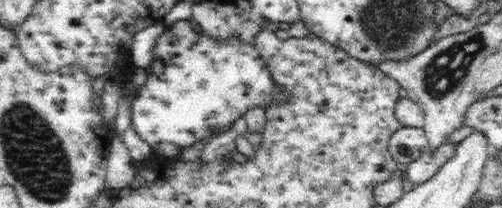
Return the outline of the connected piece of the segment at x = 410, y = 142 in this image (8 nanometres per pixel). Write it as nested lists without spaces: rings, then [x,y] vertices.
[[[402,126],[389,139],[389,152],[398,163],[416,161],[428,145],[423,128]]]

